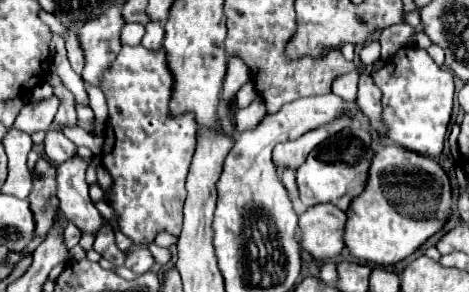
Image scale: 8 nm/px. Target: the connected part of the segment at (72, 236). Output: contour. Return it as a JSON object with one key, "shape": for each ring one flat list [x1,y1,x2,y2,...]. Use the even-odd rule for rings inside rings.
{"shape":[[68,223,68,225,66,225,64,235,66,235,64,239,66,239,66,243,68,243,68,249,72,249,74,245,78,245,78,241,80,241,80,237,82,237,82,231,78,231,78,227,76,227,76,225]]}

